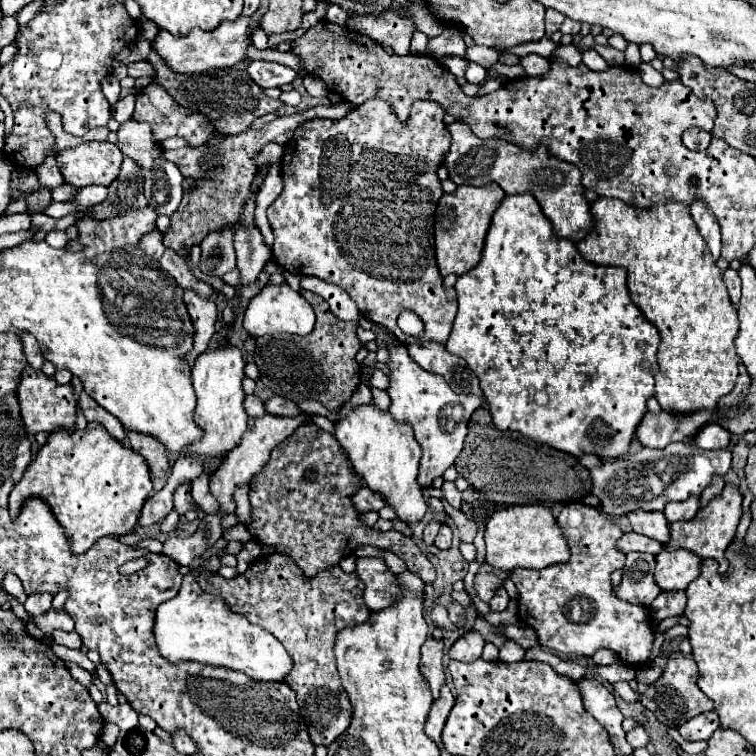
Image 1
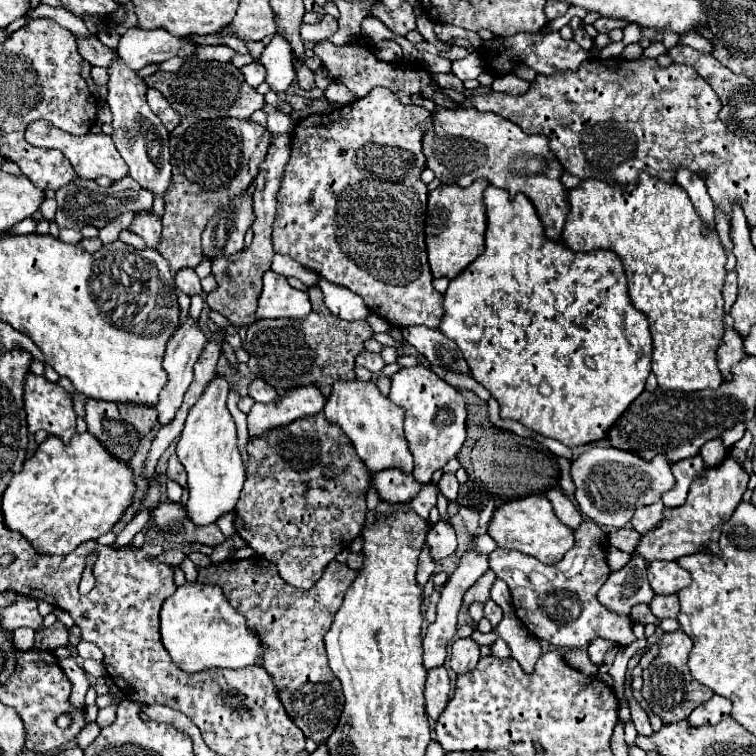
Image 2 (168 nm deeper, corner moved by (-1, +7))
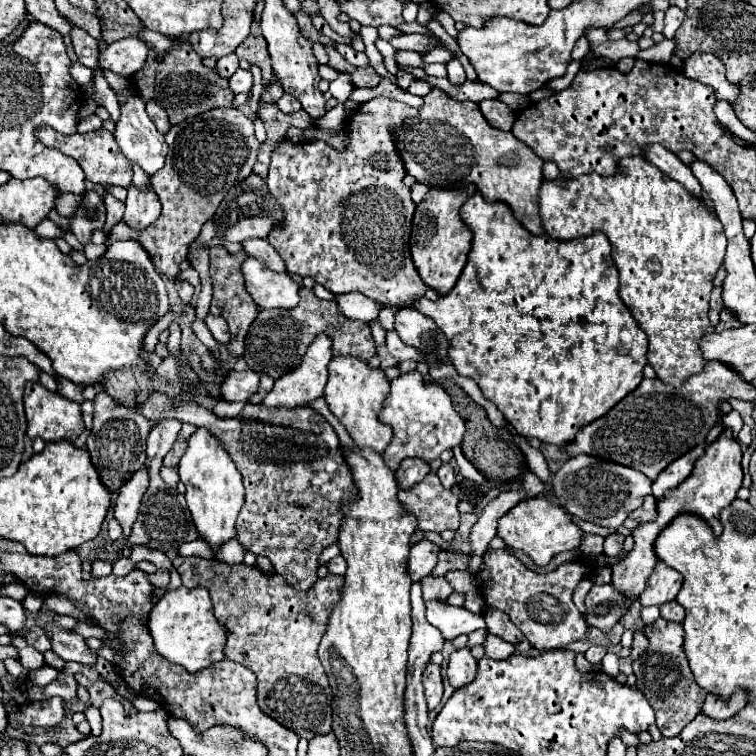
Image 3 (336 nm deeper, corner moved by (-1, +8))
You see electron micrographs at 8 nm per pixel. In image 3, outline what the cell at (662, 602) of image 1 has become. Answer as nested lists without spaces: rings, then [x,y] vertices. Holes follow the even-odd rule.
[[[670,601],[670,603],[660,605],[660,615],[662,615],[666,621],[682,623],[682,619],[684,619],[684,607],[682,607],[678,601]]]

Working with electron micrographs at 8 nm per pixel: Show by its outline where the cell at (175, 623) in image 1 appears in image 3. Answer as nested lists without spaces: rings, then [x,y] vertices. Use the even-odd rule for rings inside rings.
[[[182,585],[174,591],[166,591],[164,597],[150,611],[148,623],[156,651],[168,661],[182,665],[190,673],[196,673],[204,667],[214,665],[216,661],[226,659],[226,627],[222,627],[222,623],[218,623],[218,619],[214,617],[210,593],[204,587],[188,589]]]

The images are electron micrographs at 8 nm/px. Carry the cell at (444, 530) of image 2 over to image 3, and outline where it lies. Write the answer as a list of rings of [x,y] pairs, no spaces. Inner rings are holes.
[[[422,539],[412,547],[412,551],[410,551],[410,577],[412,577],[412,581],[420,581],[422,577],[430,575],[430,571],[438,563],[440,551],[442,551],[442,547],[428,541],[428,539]]]

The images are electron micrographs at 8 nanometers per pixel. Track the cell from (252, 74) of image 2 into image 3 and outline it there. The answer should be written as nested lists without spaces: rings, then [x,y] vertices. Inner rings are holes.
[[[238,69],[230,77],[230,89],[234,93],[250,93],[250,89],[252,89],[252,73],[248,69]]]

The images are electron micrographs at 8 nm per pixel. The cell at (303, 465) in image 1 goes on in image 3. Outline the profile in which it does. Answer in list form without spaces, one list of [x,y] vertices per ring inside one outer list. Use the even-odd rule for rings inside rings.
[[[154,393],[146,403],[138,405],[138,411],[152,419],[154,423],[162,419],[178,419],[182,423],[192,423],[196,427],[206,427],[212,431],[228,449],[230,457],[234,459],[238,471],[244,477],[246,487],[246,503],[236,521],[236,539],[254,555],[264,555],[272,561],[278,575],[286,579],[298,591],[308,591],[318,581],[318,559],[322,551],[338,541],[338,531],[342,523],[342,505],[352,503],[356,499],[356,487],[352,481],[352,471],[346,463],[346,457],[340,449],[340,441],[332,425],[322,417],[318,431],[304,431],[302,429],[302,413],[318,413],[312,407],[298,407],[298,409],[280,409],[272,411],[262,405],[248,403],[240,415],[236,417],[218,417],[212,411],[196,405],[196,403],[174,403],[168,397]],[[276,413],[288,413],[286,421]]]

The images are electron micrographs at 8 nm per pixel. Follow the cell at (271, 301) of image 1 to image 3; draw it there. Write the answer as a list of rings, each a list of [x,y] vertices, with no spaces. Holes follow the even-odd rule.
[[[254,257],[244,261],[242,273],[246,289],[260,309],[292,309],[298,305],[300,287],[290,275],[274,273]]]

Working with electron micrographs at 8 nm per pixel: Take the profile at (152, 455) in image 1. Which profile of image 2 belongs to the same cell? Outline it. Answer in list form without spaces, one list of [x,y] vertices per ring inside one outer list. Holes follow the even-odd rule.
[[[118,404],[118,410],[126,422],[132,422],[134,428],[142,436],[150,432],[152,426],[156,426],[156,408],[152,406],[138,406],[138,404]]]

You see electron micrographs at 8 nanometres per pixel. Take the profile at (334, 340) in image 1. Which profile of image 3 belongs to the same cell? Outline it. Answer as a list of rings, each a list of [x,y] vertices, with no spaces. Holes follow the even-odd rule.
[[[300,289],[300,303],[294,309],[274,311],[272,315],[264,315],[264,311],[258,313],[254,323],[250,325],[250,331],[246,335],[246,351],[244,359],[248,367],[256,373],[266,373],[272,379],[280,379],[288,371],[294,371],[302,357],[306,355],[310,343],[316,339],[316,335],[326,335],[332,339],[332,355],[334,357],[356,357],[362,361],[368,361],[376,355],[376,345],[372,341],[370,323],[364,321],[350,321],[346,319],[334,301],[322,301],[318,299],[312,289]]]

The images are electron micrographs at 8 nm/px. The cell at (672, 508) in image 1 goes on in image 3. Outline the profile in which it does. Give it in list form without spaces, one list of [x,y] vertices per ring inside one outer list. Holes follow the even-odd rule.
[[[704,443],[694,447],[694,451],[682,455],[682,459],[670,463],[670,467],[666,467],[666,471],[662,471],[662,475],[658,475],[658,479],[654,481],[652,495],[656,499],[662,499],[670,489],[676,489],[682,481],[686,481],[686,477],[692,473],[696,459],[700,459],[702,455],[704,455]]]

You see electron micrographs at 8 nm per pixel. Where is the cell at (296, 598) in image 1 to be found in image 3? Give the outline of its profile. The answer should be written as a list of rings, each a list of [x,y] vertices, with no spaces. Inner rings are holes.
[[[186,557],[178,567],[182,583],[186,587],[206,587],[210,589],[216,619],[228,629],[226,657],[242,663],[258,677],[258,705],[260,709],[292,729],[300,737],[314,739],[314,735],[332,731],[332,687],[328,683],[328,675],[318,659],[318,643],[326,631],[326,623],[334,603],[340,599],[342,591],[342,575],[326,575],[314,583],[308,591],[292,589],[280,575],[262,573],[258,567],[250,565],[228,565],[218,559],[202,559],[202,557]]]

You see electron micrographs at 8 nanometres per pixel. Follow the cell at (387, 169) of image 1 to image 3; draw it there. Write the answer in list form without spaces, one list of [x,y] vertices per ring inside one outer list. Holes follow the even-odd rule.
[[[374,97],[366,103],[362,103],[358,107],[358,111],[350,113],[350,117],[346,119],[346,131],[350,131],[350,139],[344,151],[334,151],[334,147],[330,147],[328,143],[322,141],[300,141],[300,143],[292,143],[292,141],[280,141],[274,155],[272,155],[272,163],[270,163],[270,171],[268,171],[268,189],[270,195],[274,197],[274,201],[282,207],[284,211],[284,221],[274,225],[274,231],[270,231],[268,235],[268,243],[280,253],[280,257],[286,261],[286,267],[290,273],[296,273],[300,277],[312,277],[316,283],[324,285],[328,291],[332,293],[350,293],[350,291],[360,291],[366,297],[370,297],[372,301],[384,305],[384,307],[410,307],[412,301],[418,301],[420,297],[424,297],[424,293],[428,291],[426,283],[420,279],[414,263],[412,263],[412,255],[410,255],[410,227],[412,227],[412,217],[416,211],[416,203],[410,197],[410,187],[404,185],[404,177],[406,177],[406,167],[402,163],[400,151],[396,147],[396,139],[394,139],[394,127],[400,127],[400,123],[406,123],[406,119],[410,117],[418,117],[418,111],[406,103],[398,103],[394,99],[386,99],[386,97]]]

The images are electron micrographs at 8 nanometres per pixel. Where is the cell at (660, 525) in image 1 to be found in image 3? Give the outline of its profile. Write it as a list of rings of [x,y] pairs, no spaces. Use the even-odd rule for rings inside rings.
[[[648,495],[648,497],[644,499],[644,505],[630,513],[630,519],[638,519],[638,521],[642,521],[642,523],[654,521],[654,519],[656,519],[656,499],[654,499],[654,495]]]

